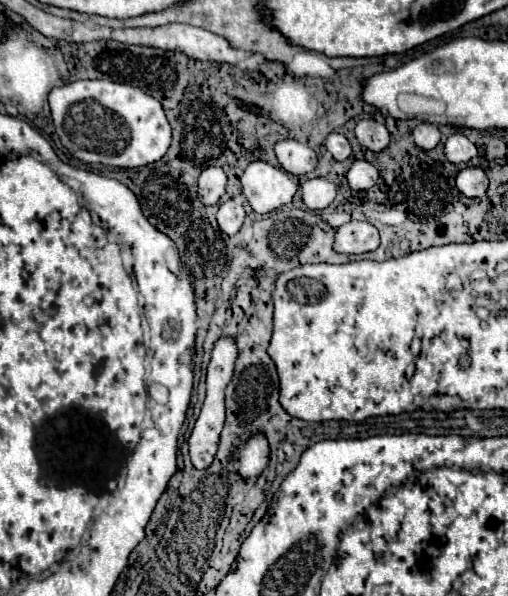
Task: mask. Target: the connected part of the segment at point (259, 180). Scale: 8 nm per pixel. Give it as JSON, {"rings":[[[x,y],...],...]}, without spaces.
{"rings":[[[252,162],[242,174],[242,190],[252,210],[266,214],[290,204],[296,194],[296,184],[280,168],[266,162]]]}

